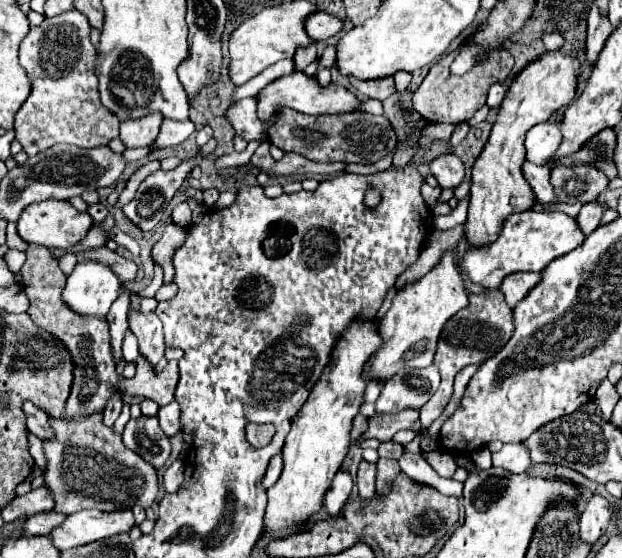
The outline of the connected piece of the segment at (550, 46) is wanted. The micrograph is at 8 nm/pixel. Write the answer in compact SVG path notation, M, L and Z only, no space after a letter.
M559 32L545 34L545 36L543 36L543 44L547 46L547 50L559 50L559 48L563 46L563 42L565 42L565 38L563 38L563 34L559 34Z

